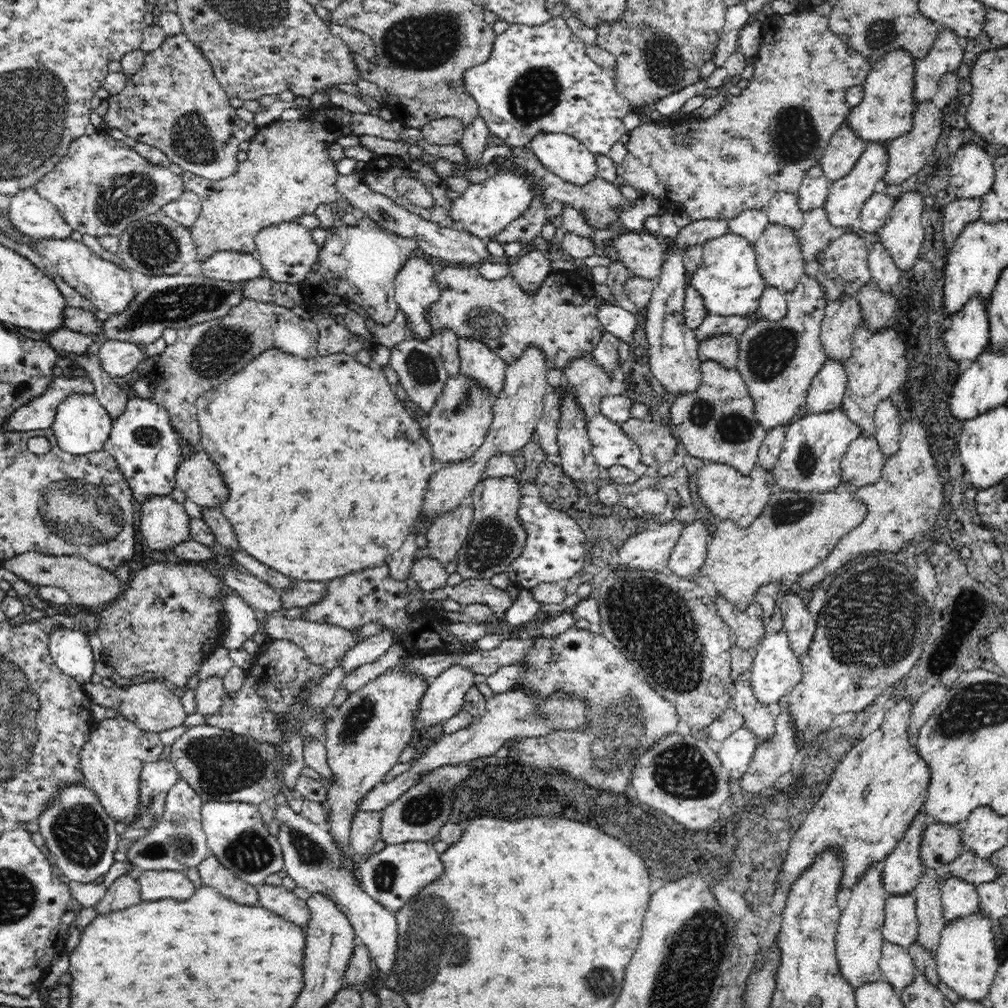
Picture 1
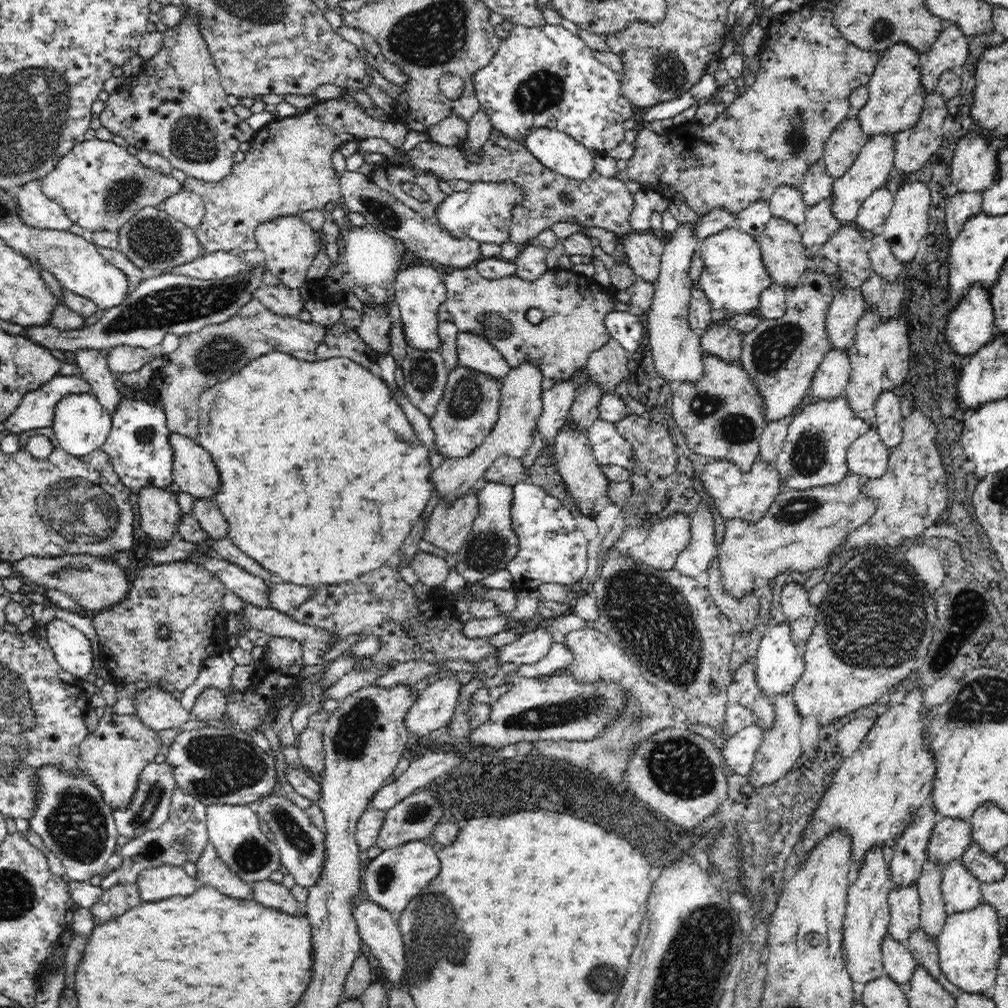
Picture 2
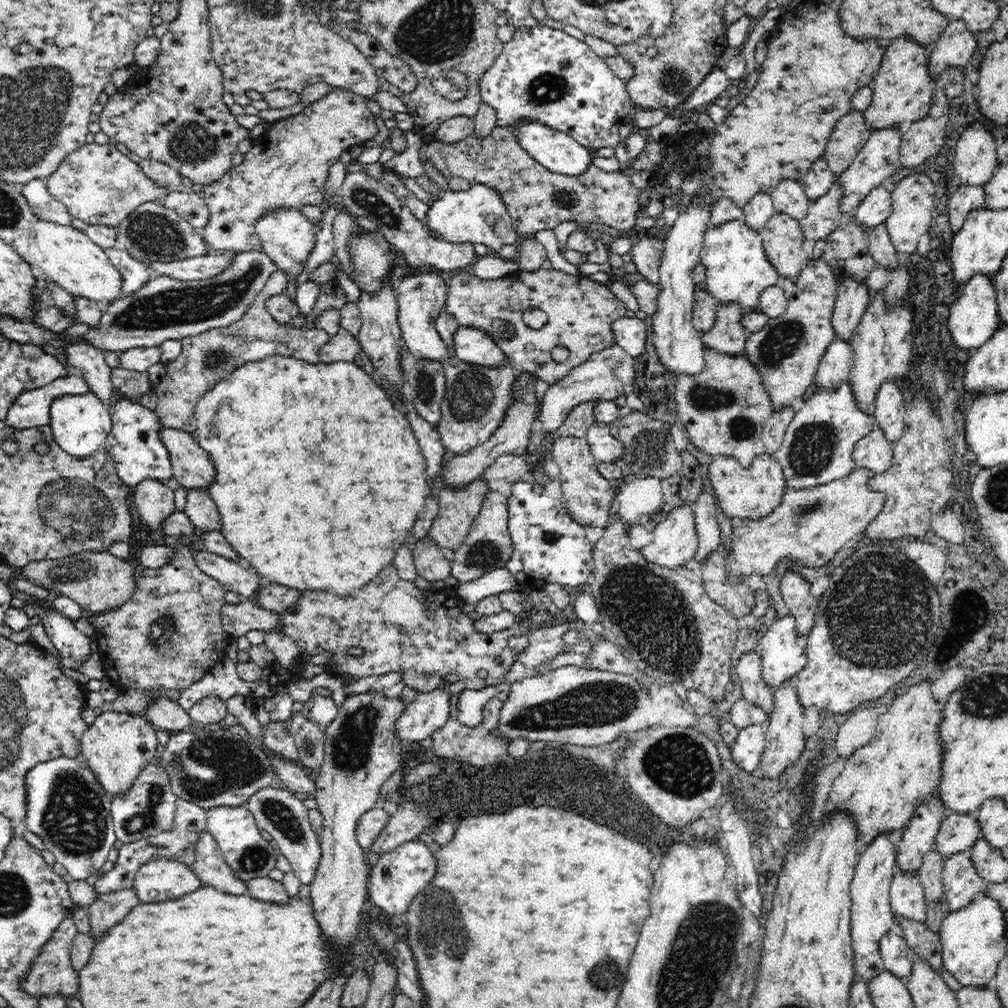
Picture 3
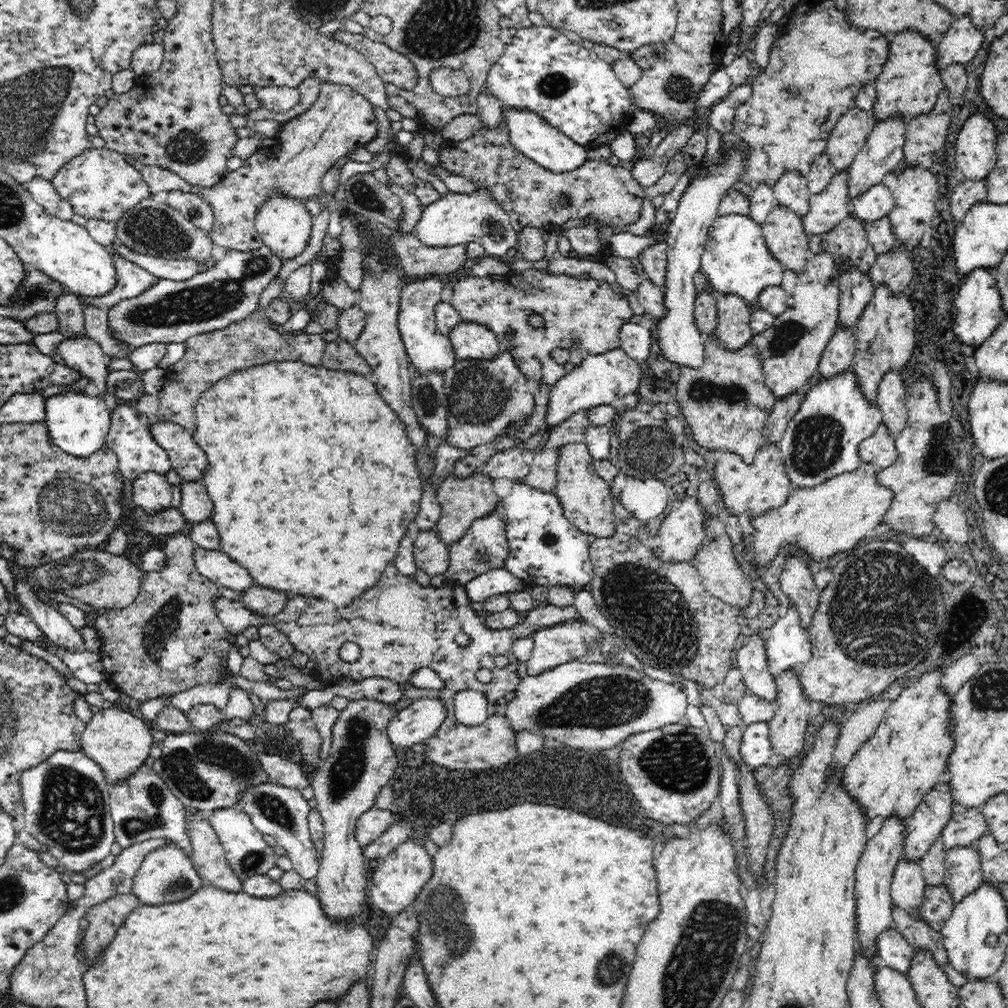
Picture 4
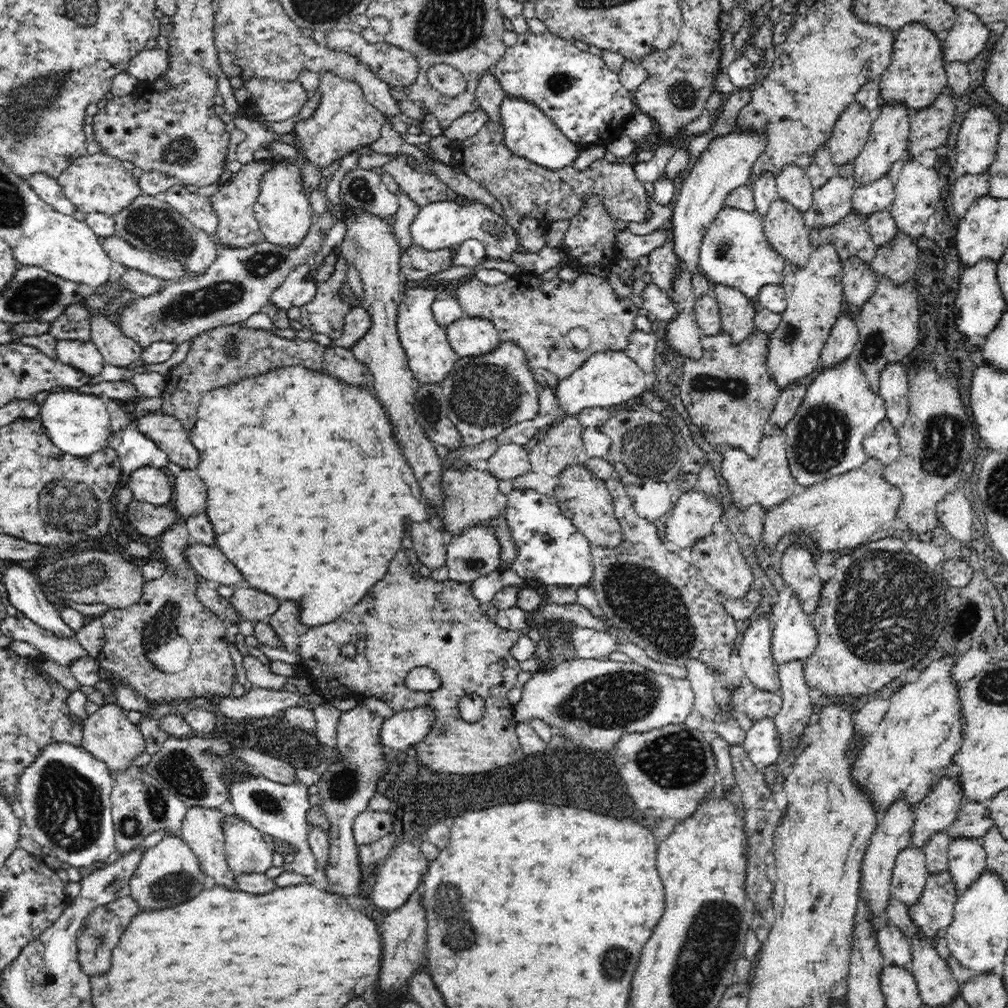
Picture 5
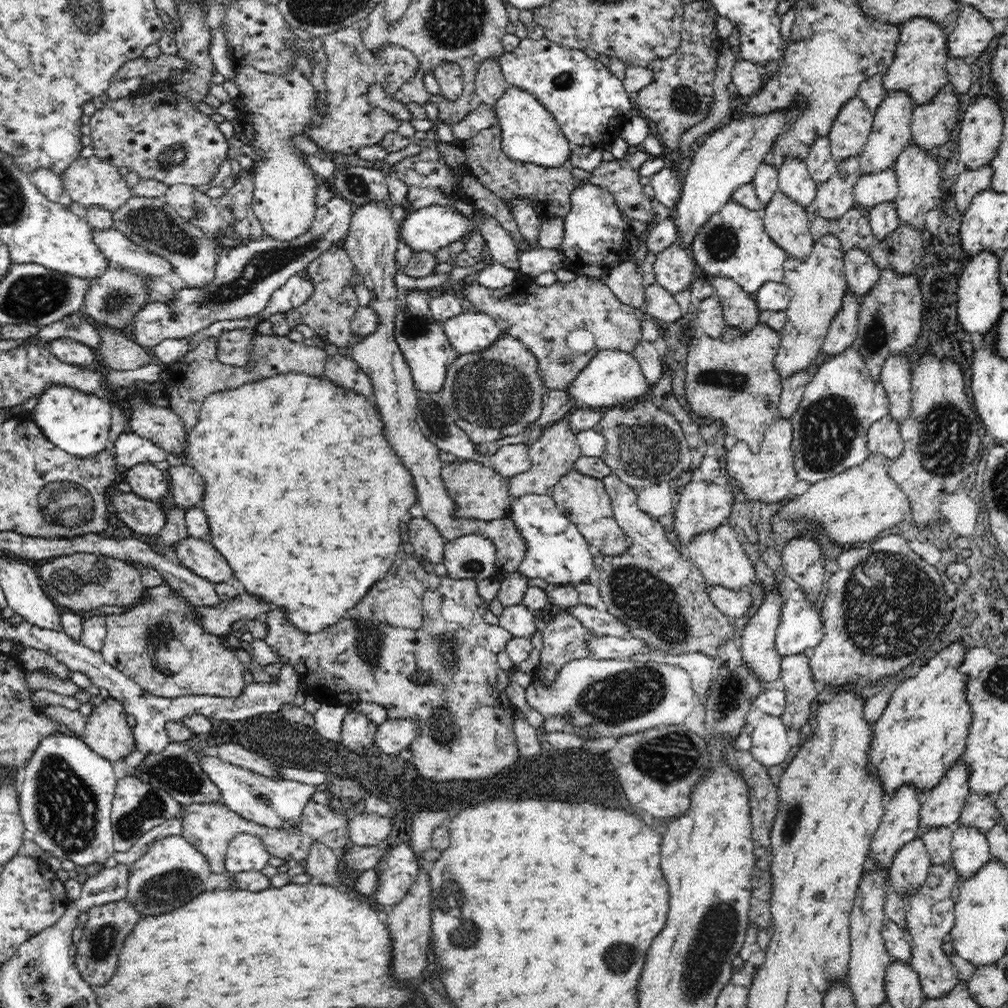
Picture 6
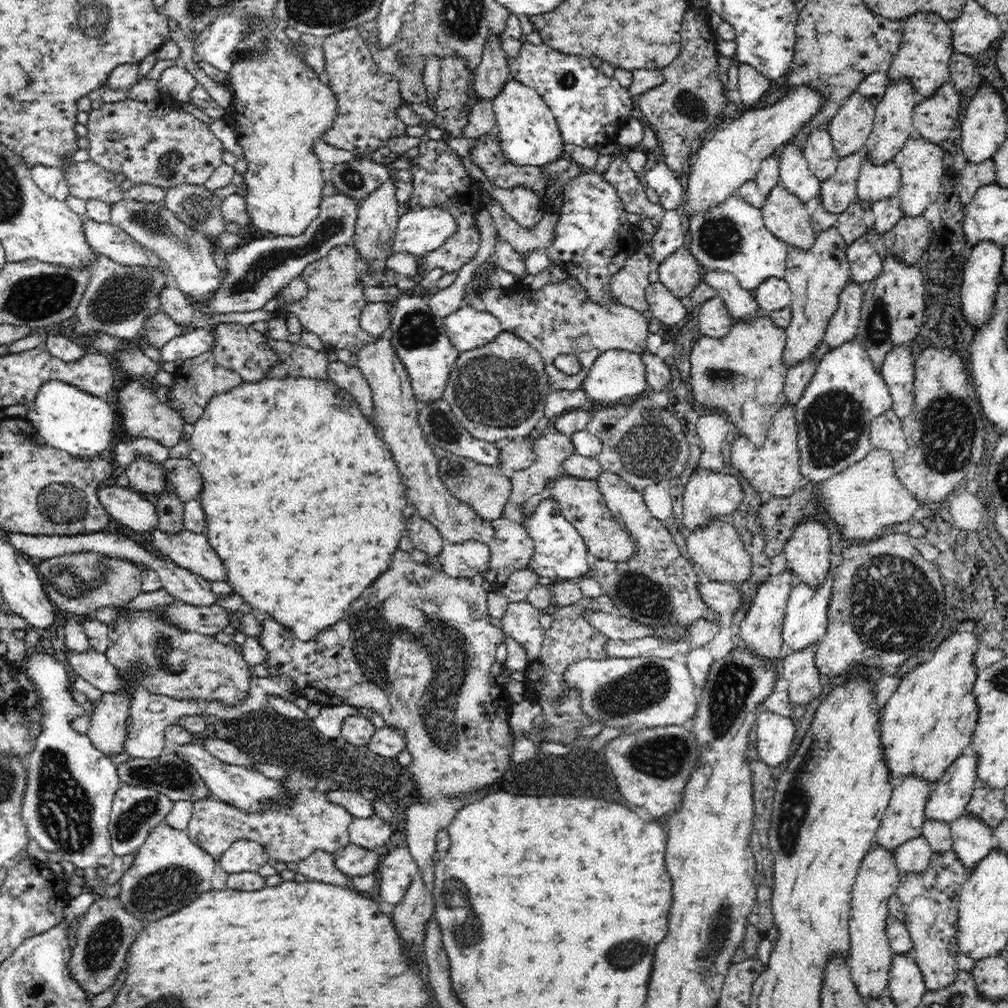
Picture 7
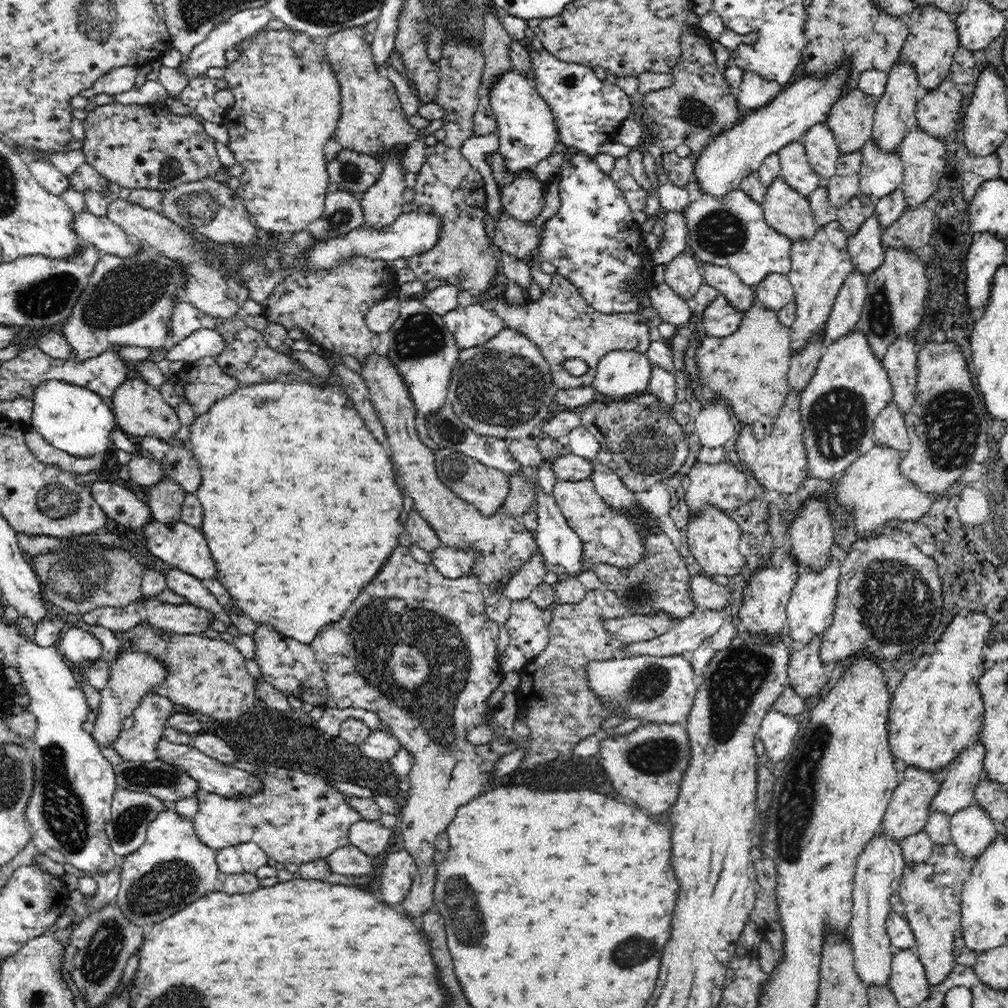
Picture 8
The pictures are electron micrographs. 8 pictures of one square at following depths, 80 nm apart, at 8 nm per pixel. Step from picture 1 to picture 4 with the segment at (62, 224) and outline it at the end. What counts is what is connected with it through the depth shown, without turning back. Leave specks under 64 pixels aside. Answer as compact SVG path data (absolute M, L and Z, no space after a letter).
M34 177L31 181L23 184L34 201L40 203L48 213L64 220L70 220L74 216L72 205L68 204L64 198L60 197L60 194L56 192L54 185L42 177Z

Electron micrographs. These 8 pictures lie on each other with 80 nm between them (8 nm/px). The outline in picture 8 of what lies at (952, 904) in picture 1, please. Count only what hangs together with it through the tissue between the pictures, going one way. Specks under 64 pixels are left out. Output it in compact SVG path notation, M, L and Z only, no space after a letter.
M978 803L959 810L950 819L951 837L964 856L975 859L995 840L1000 827Z

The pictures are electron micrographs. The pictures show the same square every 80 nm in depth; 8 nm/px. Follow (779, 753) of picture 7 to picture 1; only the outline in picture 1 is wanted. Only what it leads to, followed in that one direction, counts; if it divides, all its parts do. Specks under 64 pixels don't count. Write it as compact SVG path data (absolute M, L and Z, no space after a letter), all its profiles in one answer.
M744 726L730 734L722 741L718 753L724 770L728 770L732 778L740 779L746 772L758 745L759 740L756 740L756 736Z

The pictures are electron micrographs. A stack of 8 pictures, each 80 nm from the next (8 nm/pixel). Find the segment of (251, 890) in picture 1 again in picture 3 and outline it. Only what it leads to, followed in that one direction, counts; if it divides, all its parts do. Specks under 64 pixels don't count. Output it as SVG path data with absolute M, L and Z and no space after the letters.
M207 828L203 830L200 842L196 844L193 871L203 886L213 886L233 895L244 895L247 892L247 885L237 877L234 869L224 860L220 847Z

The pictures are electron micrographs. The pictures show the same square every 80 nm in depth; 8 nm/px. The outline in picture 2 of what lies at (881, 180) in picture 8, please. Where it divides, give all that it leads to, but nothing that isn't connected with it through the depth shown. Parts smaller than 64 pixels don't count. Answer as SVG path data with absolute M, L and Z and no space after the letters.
M884 186L877 188L864 200L858 211L855 222L857 226L870 231L878 231L888 218L893 207L895 193L890 192Z

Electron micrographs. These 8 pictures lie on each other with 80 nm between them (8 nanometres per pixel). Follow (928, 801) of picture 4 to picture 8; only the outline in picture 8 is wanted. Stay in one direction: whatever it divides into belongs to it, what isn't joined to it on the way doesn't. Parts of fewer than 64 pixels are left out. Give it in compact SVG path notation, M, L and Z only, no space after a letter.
M975 739L948 766L929 812L946 813L952 818L956 812L975 802L974 790L983 778L984 745Z

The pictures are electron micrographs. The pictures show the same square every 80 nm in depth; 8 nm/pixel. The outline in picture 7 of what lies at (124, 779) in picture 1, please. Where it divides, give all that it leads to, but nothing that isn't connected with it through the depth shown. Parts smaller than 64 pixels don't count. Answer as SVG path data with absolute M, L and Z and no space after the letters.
M124 689L122 693L103 692L99 701L90 707L91 723L87 730L89 741L102 753L111 756L126 750L128 740L128 720L130 710L130 691Z

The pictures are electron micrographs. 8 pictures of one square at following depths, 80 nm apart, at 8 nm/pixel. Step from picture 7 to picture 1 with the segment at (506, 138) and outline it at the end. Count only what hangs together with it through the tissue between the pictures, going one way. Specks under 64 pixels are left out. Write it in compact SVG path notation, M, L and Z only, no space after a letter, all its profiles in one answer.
M540 133L528 146L550 172L584 186L597 176L596 155L573 136Z

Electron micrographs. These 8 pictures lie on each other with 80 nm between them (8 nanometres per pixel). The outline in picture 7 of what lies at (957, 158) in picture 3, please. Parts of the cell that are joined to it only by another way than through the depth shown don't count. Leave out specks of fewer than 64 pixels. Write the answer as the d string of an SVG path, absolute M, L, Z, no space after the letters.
M983 82L974 94L962 117L961 148L966 155L967 162L980 164L992 159L1007 134L1006 104L990 83Z

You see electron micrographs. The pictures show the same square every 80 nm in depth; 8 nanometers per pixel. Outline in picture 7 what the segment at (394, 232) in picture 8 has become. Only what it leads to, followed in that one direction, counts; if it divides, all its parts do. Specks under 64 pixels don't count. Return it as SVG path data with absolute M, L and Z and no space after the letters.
M439 207L406 210L398 219L391 254L409 252L416 258L439 249L458 232L458 221L450 211Z

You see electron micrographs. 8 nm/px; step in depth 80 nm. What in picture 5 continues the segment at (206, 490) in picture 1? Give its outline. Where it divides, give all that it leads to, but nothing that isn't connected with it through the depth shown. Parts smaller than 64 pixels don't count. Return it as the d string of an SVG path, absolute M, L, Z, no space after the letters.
M160 411L147 412L136 417L136 423L156 446L169 457L170 462L182 467L182 470L196 470L200 466L200 452L191 443L191 431L184 428L176 417L170 417Z

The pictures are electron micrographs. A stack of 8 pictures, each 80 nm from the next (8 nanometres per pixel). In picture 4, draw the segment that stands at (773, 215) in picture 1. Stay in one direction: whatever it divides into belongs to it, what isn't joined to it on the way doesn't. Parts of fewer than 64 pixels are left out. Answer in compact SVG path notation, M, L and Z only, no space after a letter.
M791 170L776 181L773 189L777 204L785 206L800 217L806 216L812 195L808 192L806 177Z

